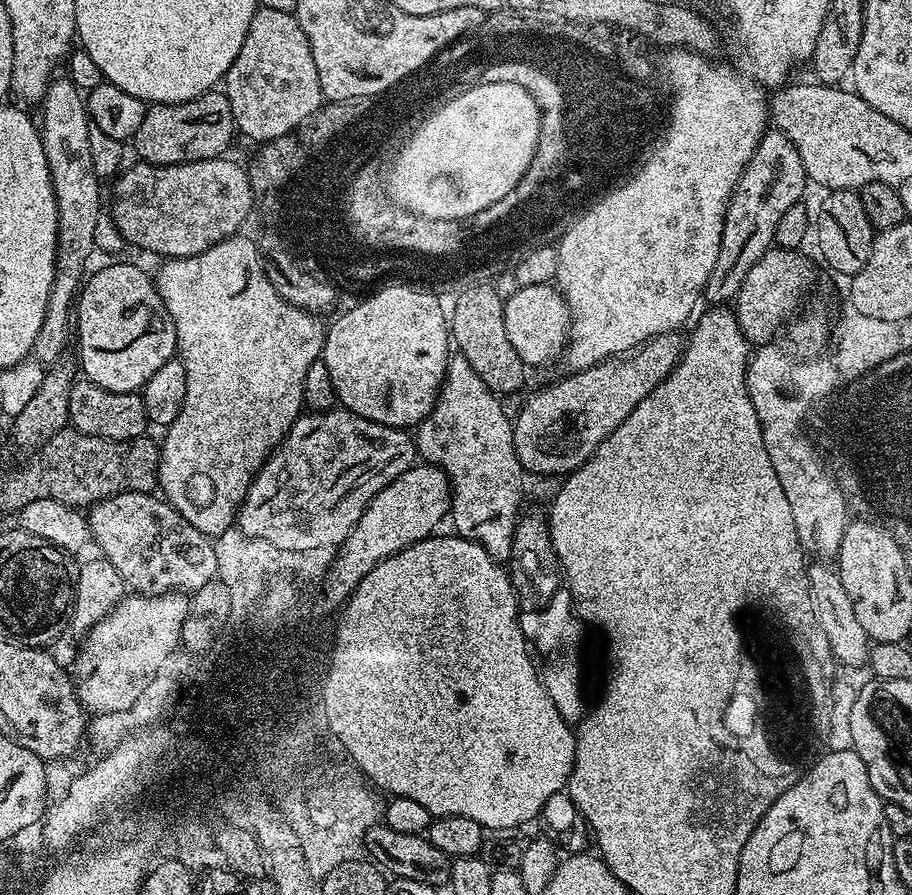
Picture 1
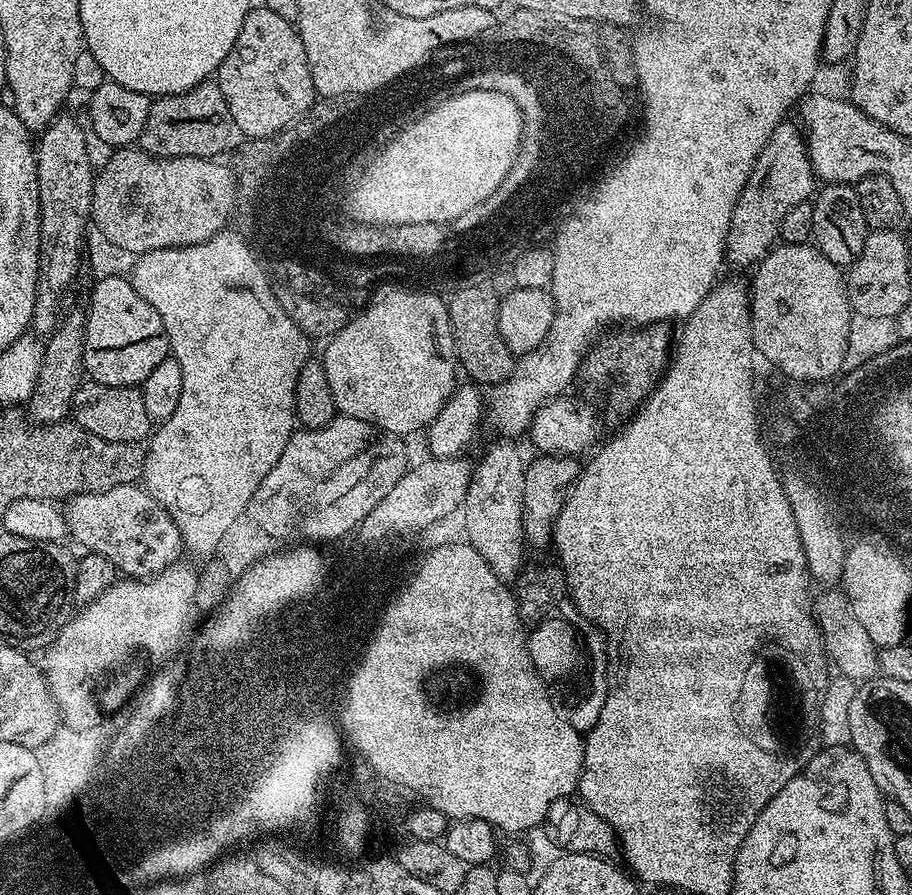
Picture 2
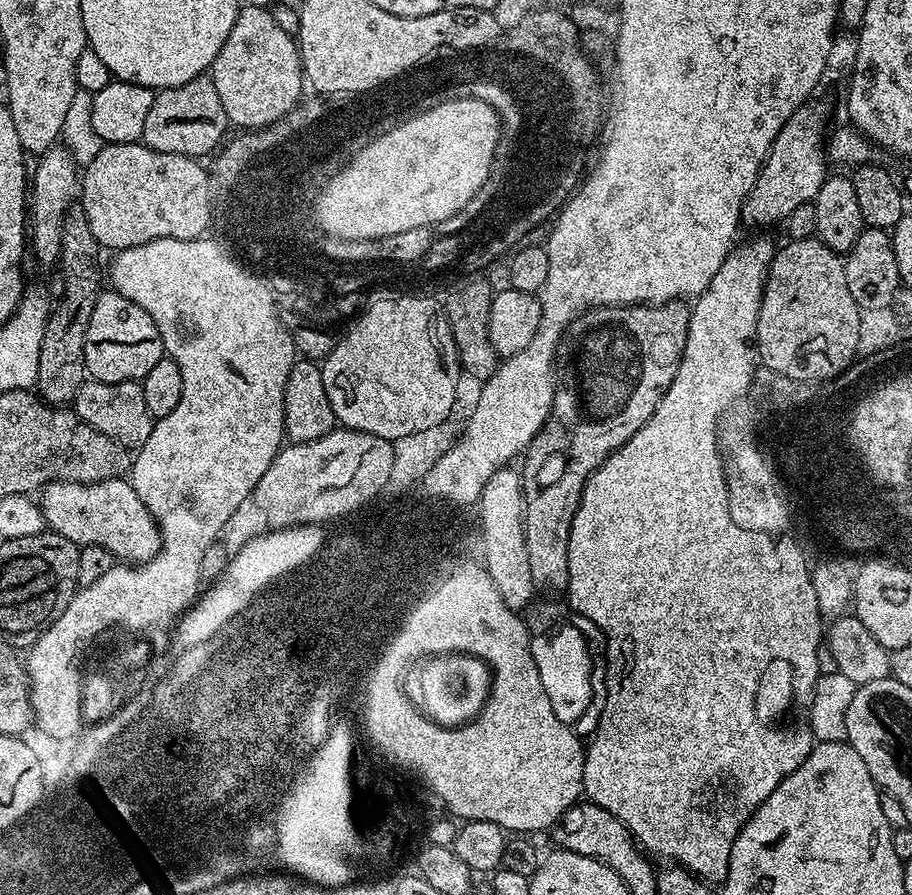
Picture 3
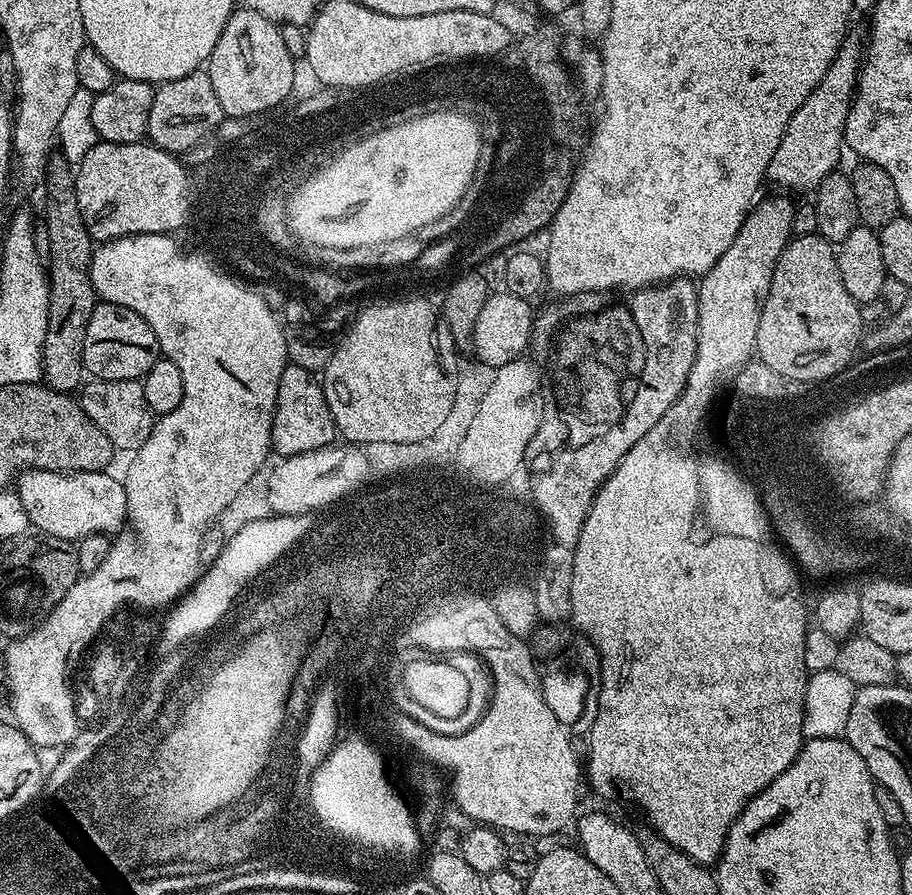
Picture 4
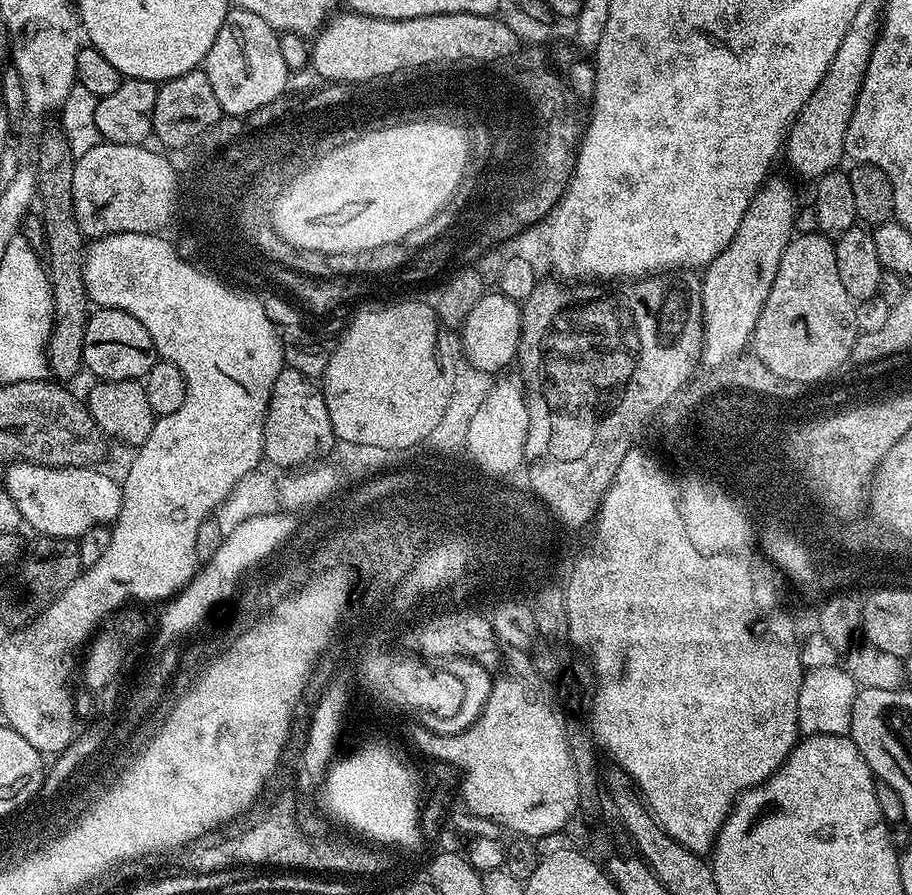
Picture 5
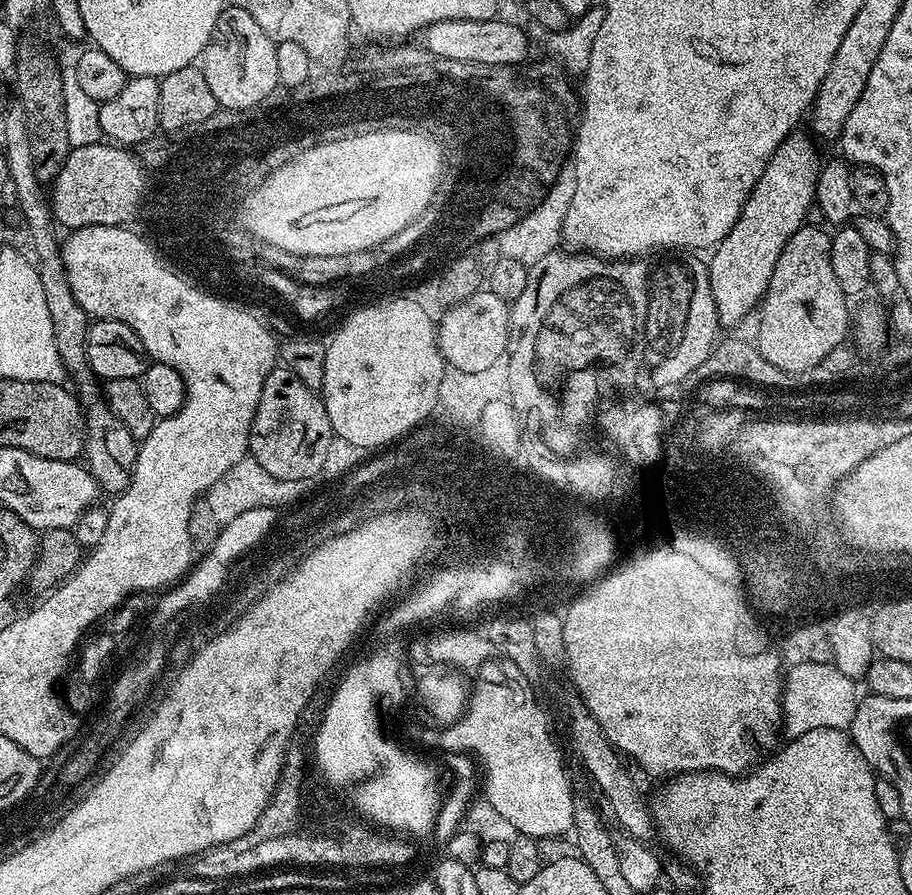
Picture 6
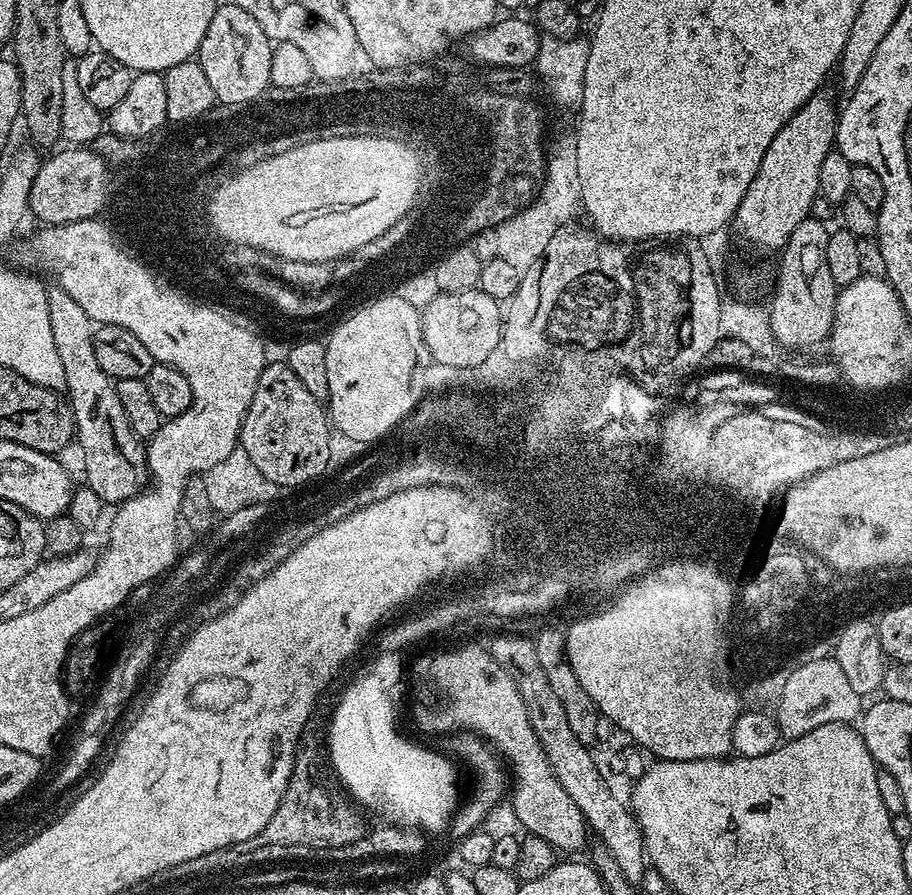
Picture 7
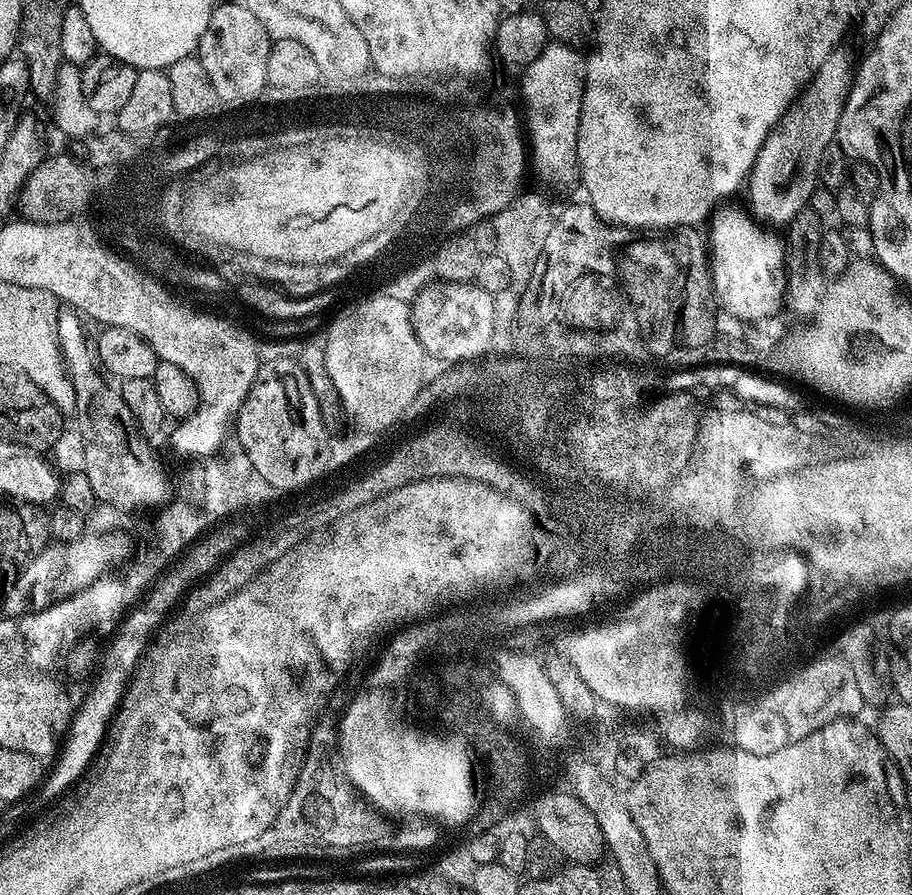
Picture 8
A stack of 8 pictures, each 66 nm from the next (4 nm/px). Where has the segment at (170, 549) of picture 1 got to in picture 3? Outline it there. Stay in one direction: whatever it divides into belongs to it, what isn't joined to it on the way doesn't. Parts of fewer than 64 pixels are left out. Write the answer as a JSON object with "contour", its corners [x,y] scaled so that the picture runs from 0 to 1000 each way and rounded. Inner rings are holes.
{"contour":[[[139,535],[113,536],[102,541],[64,536],[47,546],[42,562],[48,571],[49,587],[56,593],[89,610],[110,608],[121,615],[128,627],[145,632],[159,630],[175,617],[175,587]]]}

